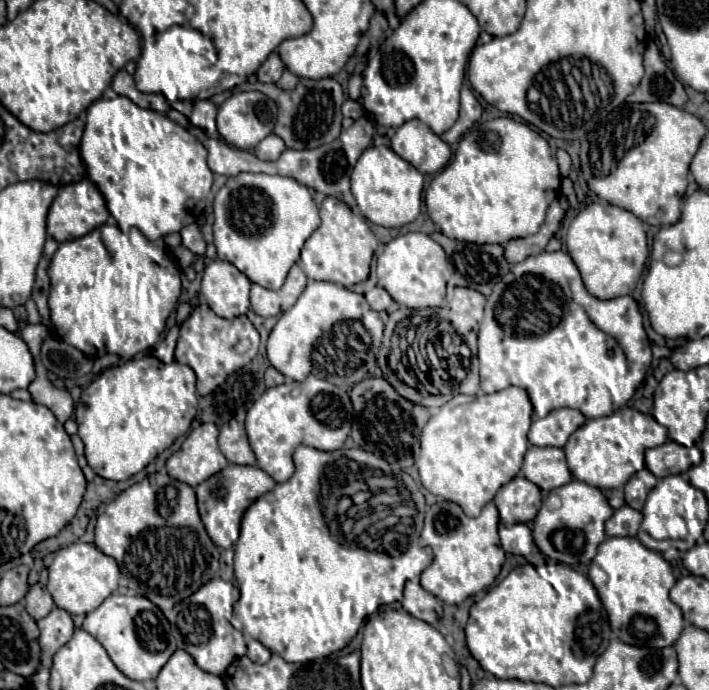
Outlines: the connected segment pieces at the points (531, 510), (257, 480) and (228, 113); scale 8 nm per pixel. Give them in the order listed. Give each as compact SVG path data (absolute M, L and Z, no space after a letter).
M518 474L514 480L502 486L502 490L498 490L494 504L500 512L500 520L504 520L506 524L532 522L542 504L540 488Z
M230 464L218 474L210 476L206 482L196 486L196 498L198 498L198 510L202 516L202 522L206 526L206 532L210 534L212 542L220 548L232 548L238 540L240 522L244 512L252 502L256 502L266 492L274 490L276 482L260 468L256 466L238 466Z
M250 90L250 92L240 92L230 96L218 110L218 132L220 136L230 142L232 146L240 148L240 150L250 150L254 148L262 138L266 138L276 124L276 114L278 108L274 104L274 100L270 100L266 94L258 92L258 90Z

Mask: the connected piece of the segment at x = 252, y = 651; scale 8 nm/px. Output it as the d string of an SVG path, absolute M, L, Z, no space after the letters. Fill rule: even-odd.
M248 640L248 654L246 654L246 656L248 656L252 662L264 664L264 662L270 660L272 652L270 652L266 646L262 646L258 640Z

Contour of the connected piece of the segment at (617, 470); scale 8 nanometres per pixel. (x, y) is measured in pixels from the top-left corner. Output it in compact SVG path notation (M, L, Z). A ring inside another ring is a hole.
M622 408L606 418L594 418L584 422L566 442L564 452L570 472L576 480L582 480L600 490L622 488L628 478L644 468L644 452L666 444L668 430L660 426L652 416L634 408Z

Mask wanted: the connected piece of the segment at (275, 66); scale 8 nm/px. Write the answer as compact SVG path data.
M272 52L272 54L268 56L268 60L258 68L256 76L258 76L260 82L278 82L280 76L282 76L282 72L284 72L282 60L280 60L278 52Z

